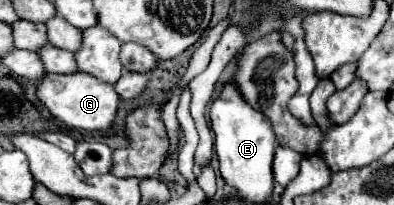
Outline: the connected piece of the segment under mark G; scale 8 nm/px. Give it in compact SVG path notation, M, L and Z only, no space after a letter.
M83 71L71 75L45 75L43 81L37 83L37 97L45 103L45 107L69 127L85 129L85 131L107 131L115 123L115 115L119 109L119 95L111 83L103 83L93 75Z

